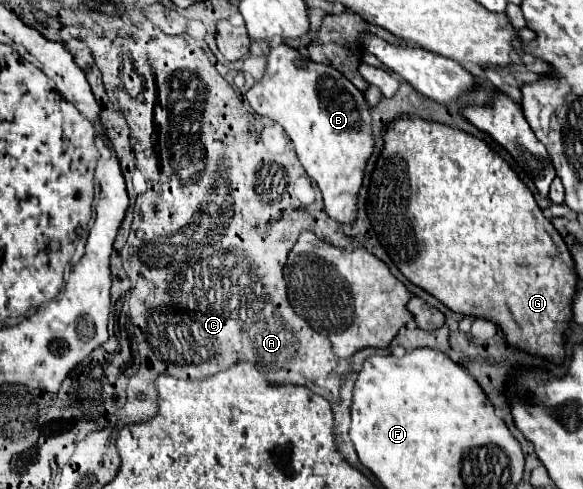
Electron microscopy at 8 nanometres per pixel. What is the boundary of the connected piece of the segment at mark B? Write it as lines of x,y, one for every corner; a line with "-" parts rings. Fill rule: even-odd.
277,45
267,57
265,77
247,91
247,101
257,115
269,117
287,131
301,165
323,193
327,215
353,225
365,167
375,151
371,113
363,93
337,69
313,63
289,45

